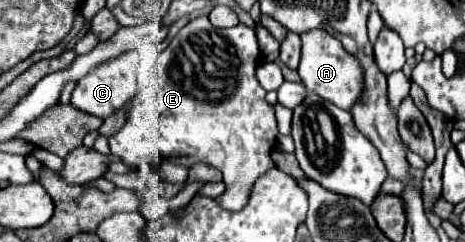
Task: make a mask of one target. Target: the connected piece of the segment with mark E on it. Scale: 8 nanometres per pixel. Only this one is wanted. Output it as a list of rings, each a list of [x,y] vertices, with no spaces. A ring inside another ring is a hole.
[[[200,16],[200,18],[192,20],[192,22],[188,22],[188,24],[176,34],[176,38],[170,42],[170,46],[160,52],[160,58],[156,60],[156,66],[154,66],[156,72],[152,74],[150,84],[140,86],[140,90],[138,90],[136,96],[132,98],[130,108],[128,108],[128,120],[126,120],[126,124],[122,126],[122,130],[120,130],[118,134],[114,134],[112,138],[108,138],[110,152],[116,154],[116,156],[120,156],[122,162],[128,164],[132,170],[142,170],[142,168],[148,168],[148,166],[156,166],[162,158],[174,158],[176,154],[178,154],[178,162],[180,162],[182,166],[186,166],[186,168],[190,168],[190,166],[196,164],[196,162],[208,164],[208,166],[212,166],[212,168],[218,168],[218,170],[224,174],[226,192],[224,192],[222,196],[215,198],[216,202],[227,210],[240,210],[240,208],[246,204],[246,200],[248,200],[248,196],[250,196],[250,188],[252,188],[252,184],[256,182],[256,178],[262,176],[264,172],[268,172],[270,168],[274,168],[274,164],[272,164],[272,160],[270,160],[270,148],[274,146],[276,136],[278,136],[276,118],[274,118],[274,108],[266,102],[266,92],[260,88],[260,84],[256,82],[256,76],[254,76],[254,70],[256,70],[258,62],[260,62],[260,46],[258,46],[258,40],[256,40],[254,30],[250,30],[248,26],[238,24],[238,26],[232,26],[232,28],[216,28],[216,26],[210,24],[210,20],[208,20],[206,16]],[[196,62],[202,64],[202,68],[200,68],[198,74],[194,72],[194,64],[196,64]]]

